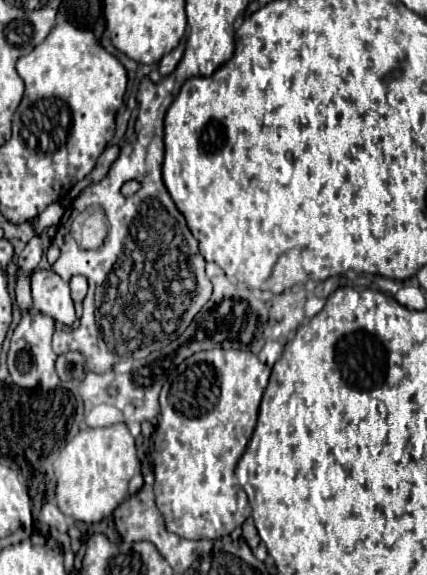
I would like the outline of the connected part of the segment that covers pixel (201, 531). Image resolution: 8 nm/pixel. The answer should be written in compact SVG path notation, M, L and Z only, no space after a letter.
M207 350L197 352L187 358L171 374L171 380L161 390L161 418L157 424L157 434L153 434L152 467L155 477L153 490L155 504L165 518L169 532L183 536L187 540L215 540L219 536L231 534L241 526L249 514L247 494L239 486L235 476L235 466L243 456L259 414L259 404L265 386L269 382L271 370L257 360L255 354L243 350Z

